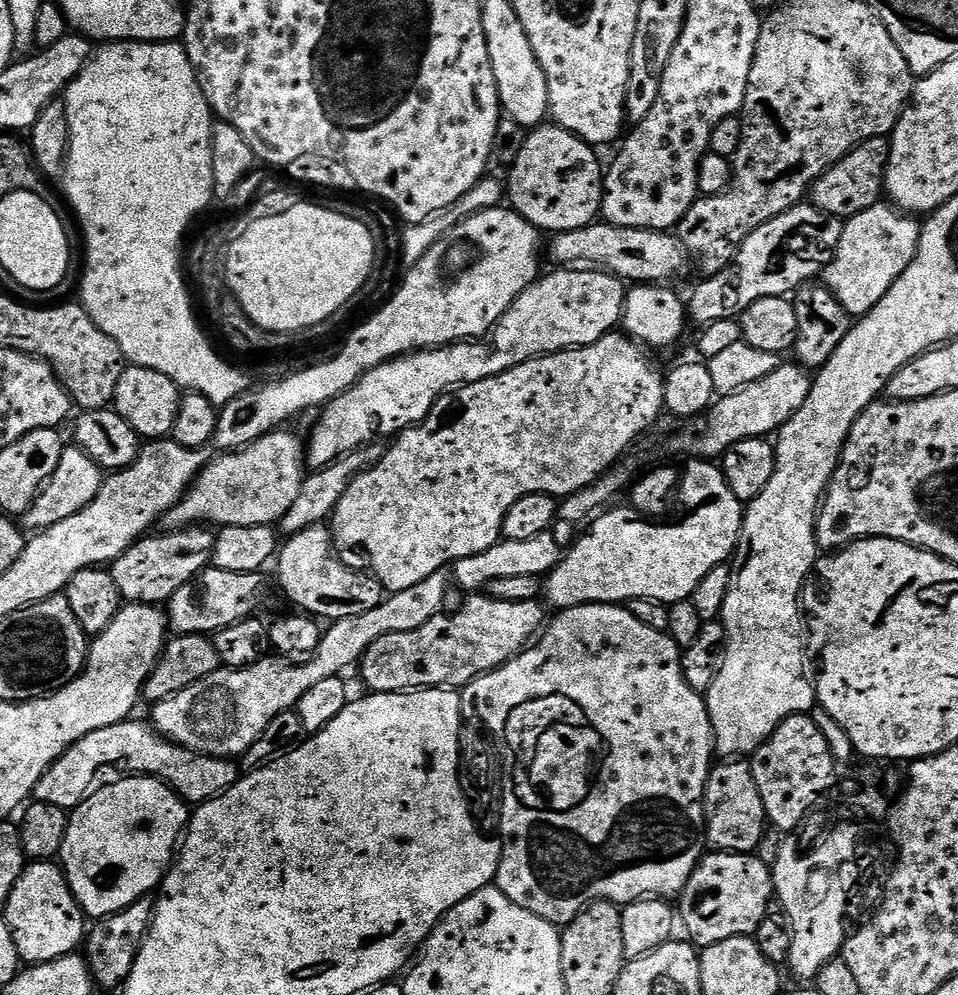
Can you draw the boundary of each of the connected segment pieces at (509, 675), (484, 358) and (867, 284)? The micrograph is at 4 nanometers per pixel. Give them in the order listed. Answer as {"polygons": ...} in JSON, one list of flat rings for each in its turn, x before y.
{"polygons":[[[580,604,576,608,565,608,559,614,556,614,553,620,551,617,546,631,535,643,517,654,514,659,507,660,501,668,495,668,492,672,479,676,477,680,467,685,466,692,472,695,469,696,471,703,477,704,480,707,480,712,484,712,484,720,488,720,488,724,492,724,492,728,496,728,496,736,500,736,500,740,504,743,504,749,510,750,512,755,508,768,510,778,502,785,504,805,500,808,500,832,498,832,499,839,506,842,506,850,503,851,501,866,496,871,494,881,495,887,499,888,502,894,506,894,506,898,510,898,510,902,522,906,522,910,530,910,530,914,538,914,538,918,546,918,546,922,563,926,569,924,579,912,583,912,594,900,608,900,614,905,623,906,625,904,633,904,635,900,643,900,645,898,679,897,680,891,686,886,686,882,690,882,690,874,694,874,696,865,702,859,700,844,702,848,704,787,708,781,708,774,714,767,714,759,712,760,712,756,714,757,714,745,712,742,712,723,710,722,710,714,708,713,705,697,701,693,695,692,686,682,684,671,682,670,682,650,672,641,672,637,667,632,650,630,650,626,642,626,642,622,638,622,638,618,634,618,634,614,630,614,627,607,624,606,615,604]],[[603,270,556,271,560,272,552,272,549,276,541,275,534,283,529,284,526,290,522,290,522,294,518,294,512,307,506,310,506,314,483,342,461,342,447,344,441,348,422,348,418,352,396,356,393,360,374,366,374,370,370,370,357,384,350,386,350,390,323,405,319,413,321,416,312,428,312,437,306,440,307,467,312,470,325,468,341,456,384,438,380,436,392,438,405,432,407,428,423,425,436,404,436,399,449,390,497,376,522,362,533,360,536,356,546,356,549,352,565,352,567,348,585,348,598,342,621,323,626,295,625,281]],[[881,202,843,221,842,238,832,261,822,269,822,283,838,298,849,316,859,318,874,310,874,306,886,298,886,290,890,290,906,266,910,266,920,245,921,229,921,225,912,220,915,219,911,215]]]}

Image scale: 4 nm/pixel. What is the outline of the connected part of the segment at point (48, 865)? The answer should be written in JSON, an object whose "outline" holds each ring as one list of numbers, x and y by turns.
{"outline":[[32,862,25,867,14,890,10,890,2,916,14,934,21,961,28,966,73,955,86,936,84,912,70,890,63,867,52,862]]}

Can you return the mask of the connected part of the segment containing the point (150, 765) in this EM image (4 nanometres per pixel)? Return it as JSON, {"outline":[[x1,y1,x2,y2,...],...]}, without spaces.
{"outline":[[129,718,114,726,94,730,77,744,71,744,42,774,36,784,35,799,41,804,58,806,65,810,76,808,98,790,133,774,153,776,173,788,181,800,199,806,205,800,221,796,238,779,238,768,232,760,219,760,213,756,199,756,188,748,173,744,161,736,151,723,144,724]]}

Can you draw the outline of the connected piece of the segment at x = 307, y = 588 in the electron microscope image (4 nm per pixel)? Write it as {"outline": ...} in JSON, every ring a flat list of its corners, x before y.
{"outline":[[324,524,310,526,310,530,302,530,302,534,287,537,279,545,275,568,285,598,293,600,300,607,297,609,324,622,366,614,366,610,374,610,374,606,386,598,386,589,375,576,356,572,341,560,332,542,332,533]]}

